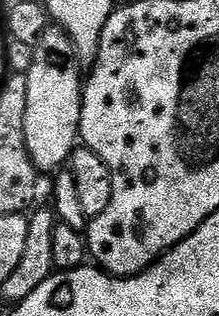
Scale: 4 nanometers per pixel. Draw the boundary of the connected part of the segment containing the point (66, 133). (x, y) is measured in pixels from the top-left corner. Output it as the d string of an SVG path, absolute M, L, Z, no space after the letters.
M57 25L47 26L46 31L34 42L34 64L25 71L28 81L28 109L24 113L24 137L26 152L39 172L57 172L67 166L70 154L80 143L80 113L82 112L82 88L84 86L84 71L74 54L70 39Z

